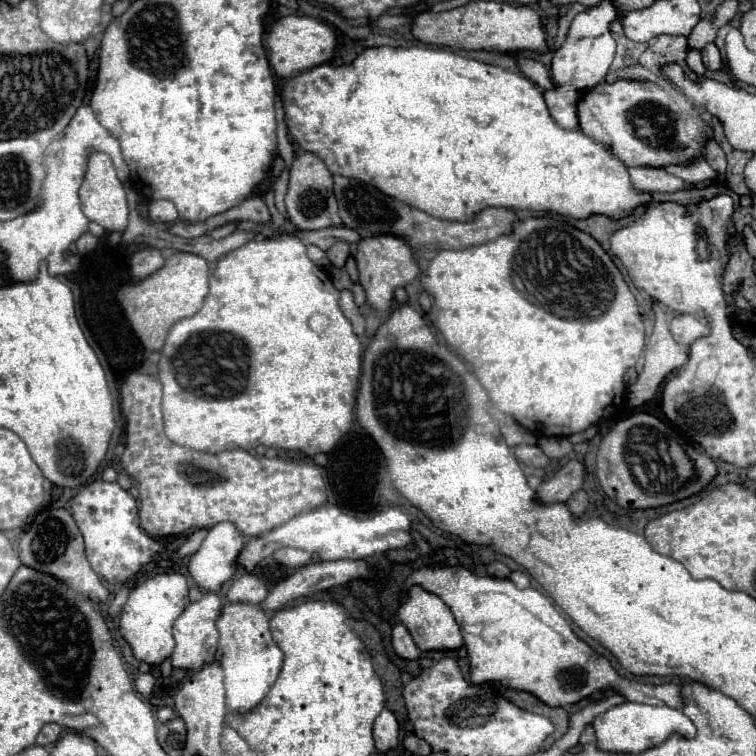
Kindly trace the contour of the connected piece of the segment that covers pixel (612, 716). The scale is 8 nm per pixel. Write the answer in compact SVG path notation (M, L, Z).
M623 702L619 706L613 706L611 710L603 712L593 720L593 730L597 736L597 748L603 752L625 752L625 754L641 754L647 748L659 746L663 740L667 740L673 732L683 734L687 738L695 736L693 722L675 708L669 706L647 706L637 702Z

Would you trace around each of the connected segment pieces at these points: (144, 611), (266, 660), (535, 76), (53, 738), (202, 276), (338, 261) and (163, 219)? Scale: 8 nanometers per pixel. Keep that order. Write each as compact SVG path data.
M157 574L137 588L129 592L127 604L121 612L119 630L121 636L129 642L133 656L141 662L147 662L151 666L159 666L163 660L167 660L175 648L171 626L177 620L177 616L185 610L189 602L189 586L183 574Z
M225 602L221 616L217 618L217 630L221 634L221 640L215 658L225 674L227 710L239 714L249 712L267 696L269 688L277 680L283 662L283 652L271 638L269 620L261 606Z
M517 56L517 66L519 66L519 72L523 76L527 76L529 80L533 80L541 90L553 90L555 88L553 80L551 80L549 66L545 66L543 62L533 60L533 58L525 58L525 56Z
M45 724L37 736L37 744L51 748L61 738L61 734L63 734L63 728L59 724Z
M175 252L171 258L165 260L165 266L161 270L157 270L153 276L127 284L117 292L117 300L119 300L121 308L125 310L125 316L131 324L133 332L137 334L137 338L141 340L141 344L147 350L161 350L169 328L177 320L199 312L199 308L209 292L207 278L209 278L209 266L201 256Z
M337 242L337 244L333 244L333 248L327 250L329 262L331 262L333 266L337 266L337 268L343 268L347 256L349 256L349 244L347 244L347 242Z
M169 200L149 202L149 220L153 224L171 224L177 220L177 210Z

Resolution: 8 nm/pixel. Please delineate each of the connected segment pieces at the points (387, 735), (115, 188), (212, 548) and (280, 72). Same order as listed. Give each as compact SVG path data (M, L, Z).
M383 710L375 724L373 724L373 740L375 740L375 748L381 754L387 754L389 750L393 750L399 743L399 724L395 720L395 716L389 710Z
M91 152L89 154L85 178L83 178L83 184L79 188L79 200L81 200L83 214L89 220L101 224L105 230L109 230L109 232L119 230L121 232L127 228L129 208L127 208L127 200L125 200L125 190L123 190L123 184L119 182L119 178L115 174L111 158L105 152Z
M219 522L203 540L201 548L189 560L193 580L207 592L219 592L221 584L231 580L237 570L237 554L243 548L243 536L233 522Z
M283 16L267 32L265 46L269 50L273 72L279 78L289 78L297 76L297 72L305 72L305 68L313 68L313 64L329 62L333 58L333 50L339 46L339 34L333 26L309 16Z

